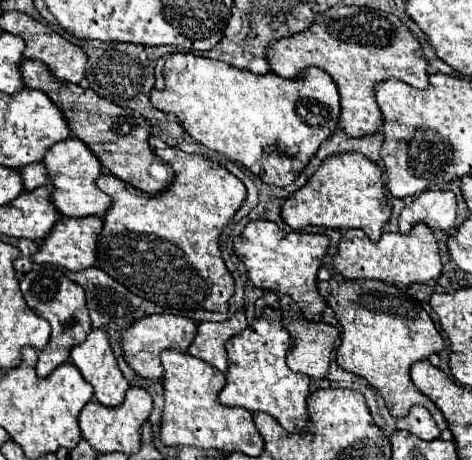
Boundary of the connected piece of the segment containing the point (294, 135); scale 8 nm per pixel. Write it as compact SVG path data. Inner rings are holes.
M173 53L167 57L167 61L166 56L157 60L155 87L158 89L153 89L151 103L157 109L173 113L195 141L209 147L211 151L223 153L229 159L243 163L255 175L265 175L267 171L295 175L297 171L301 171L313 159L319 145L333 135L341 115L339 89L333 83L333 79L317 67L305 69L297 79L283 79L275 73L255 75L251 71L231 67L223 61L213 61L193 53Z

